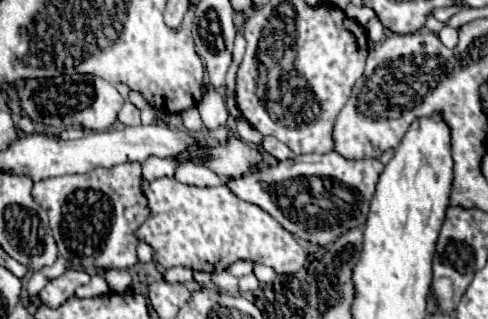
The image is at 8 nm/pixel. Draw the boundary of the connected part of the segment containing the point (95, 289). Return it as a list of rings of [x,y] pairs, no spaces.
[[[97,274],[97,276],[91,276],[91,282],[89,282],[89,284],[77,288],[75,296],[77,296],[77,298],[89,298],[89,296],[105,294],[105,292],[109,292],[109,286],[107,286],[107,282],[103,280],[103,276]]]

